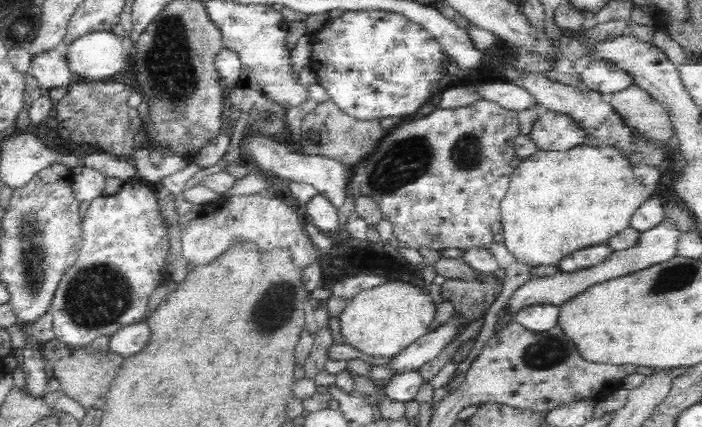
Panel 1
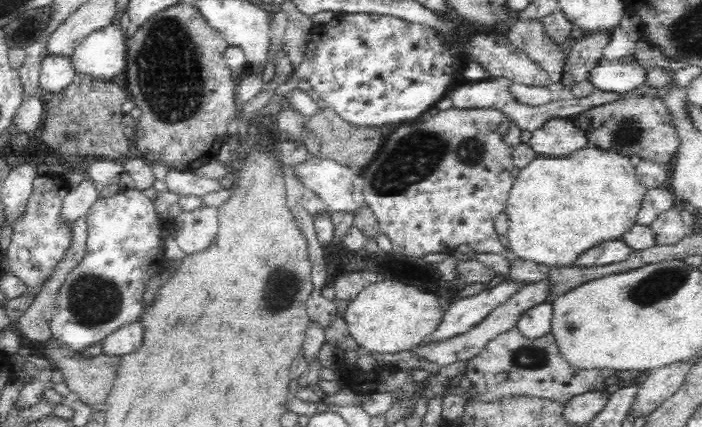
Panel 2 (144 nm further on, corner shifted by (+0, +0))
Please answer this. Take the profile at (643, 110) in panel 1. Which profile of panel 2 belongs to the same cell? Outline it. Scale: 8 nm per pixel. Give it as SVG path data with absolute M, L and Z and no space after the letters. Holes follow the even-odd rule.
M626 94L624 98L590 110L588 114L582 114L576 124L582 124L582 130L588 134L588 140L596 142L598 148L614 150L622 156L638 154L642 160L668 164L678 148L678 136L674 132L672 120L668 118L666 106L662 100L654 96L642 96L642 94Z

